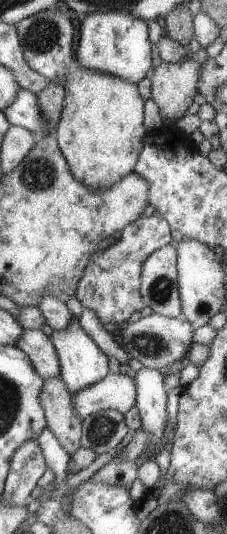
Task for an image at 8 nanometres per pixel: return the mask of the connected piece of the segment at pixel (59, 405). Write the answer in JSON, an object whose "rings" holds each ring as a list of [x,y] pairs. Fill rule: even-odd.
{"rings":[[[59,377],[43,380],[39,401],[46,426],[69,454],[80,448],[82,419],[75,413],[70,393]]]}

